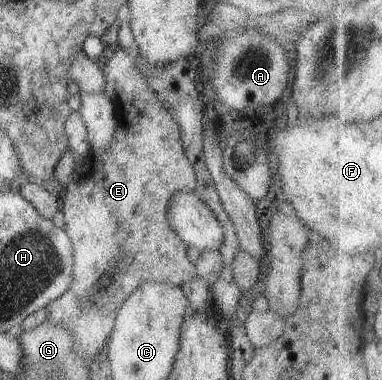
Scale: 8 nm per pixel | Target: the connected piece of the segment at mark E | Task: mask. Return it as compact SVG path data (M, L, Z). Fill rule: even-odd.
M117 45L112 57L105 63L102 69L103 95L117 107L117 126L112 144L106 152L89 153L81 161L74 162L59 204L63 213L63 227L72 244L71 283L58 299L47 303L44 308L47 313L45 321L59 323L71 331L73 353L79 360L92 360L105 347L117 311L142 281L180 287L196 275L194 263L187 259L188 246L170 229L165 217L171 194L194 193L194 171L185 157L177 124L139 73L136 55L135 49Z

